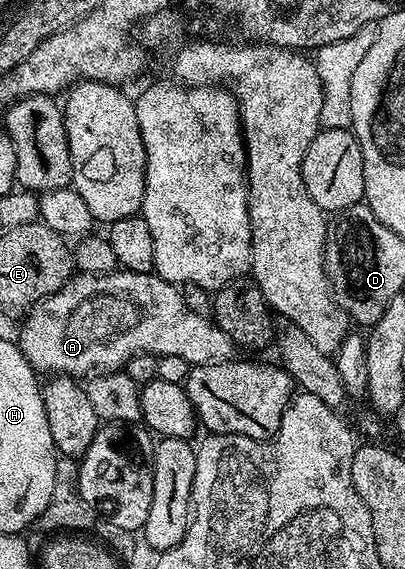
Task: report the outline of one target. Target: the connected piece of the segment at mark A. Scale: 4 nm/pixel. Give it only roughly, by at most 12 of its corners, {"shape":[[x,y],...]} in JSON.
{"shape":[[155,272],[77,273],[18,345],[84,380],[136,354],[227,362],[230,336]]}

